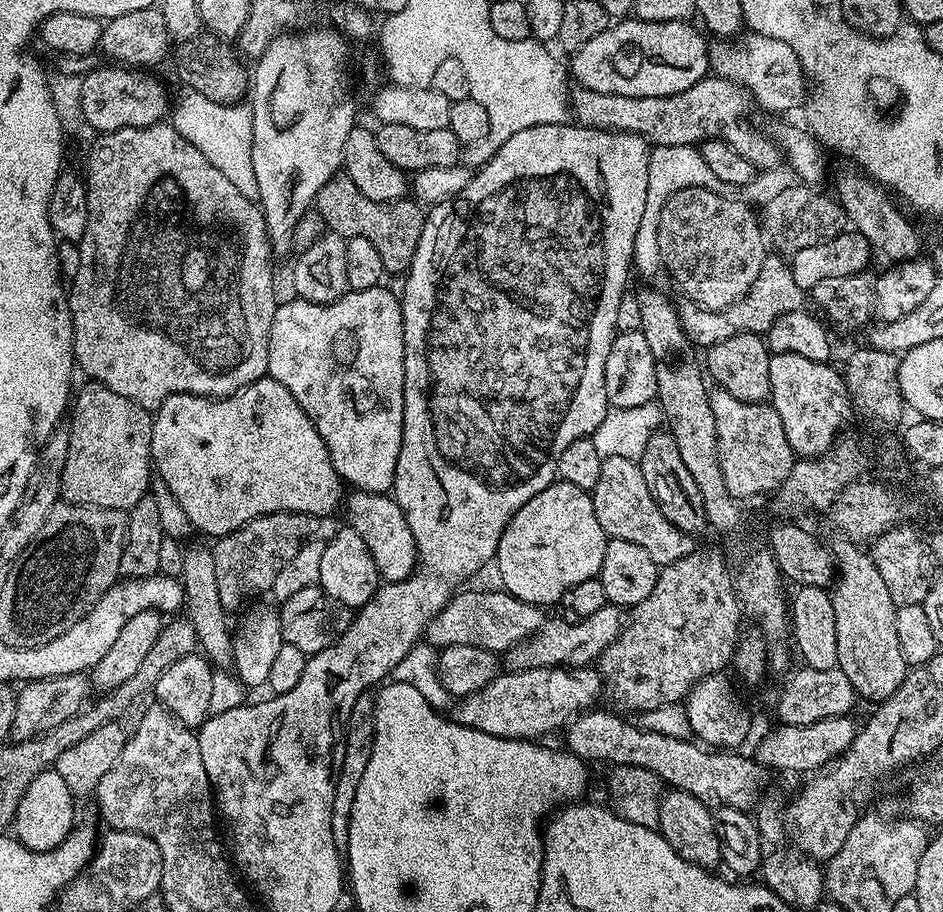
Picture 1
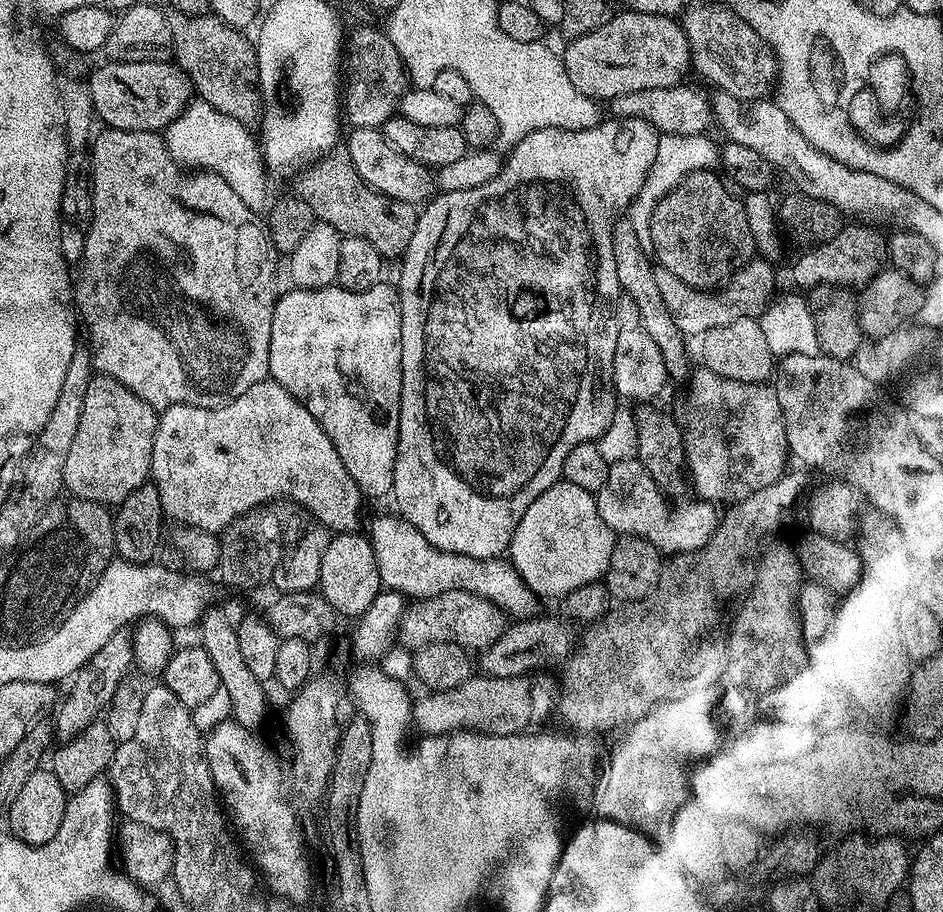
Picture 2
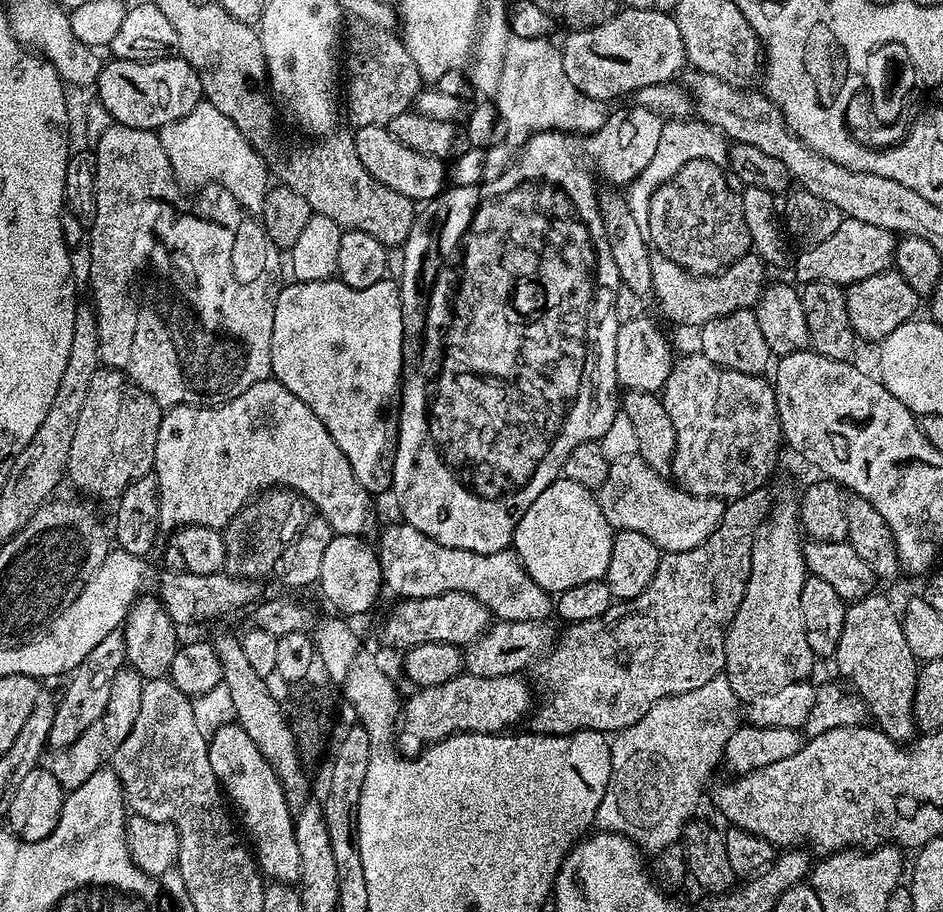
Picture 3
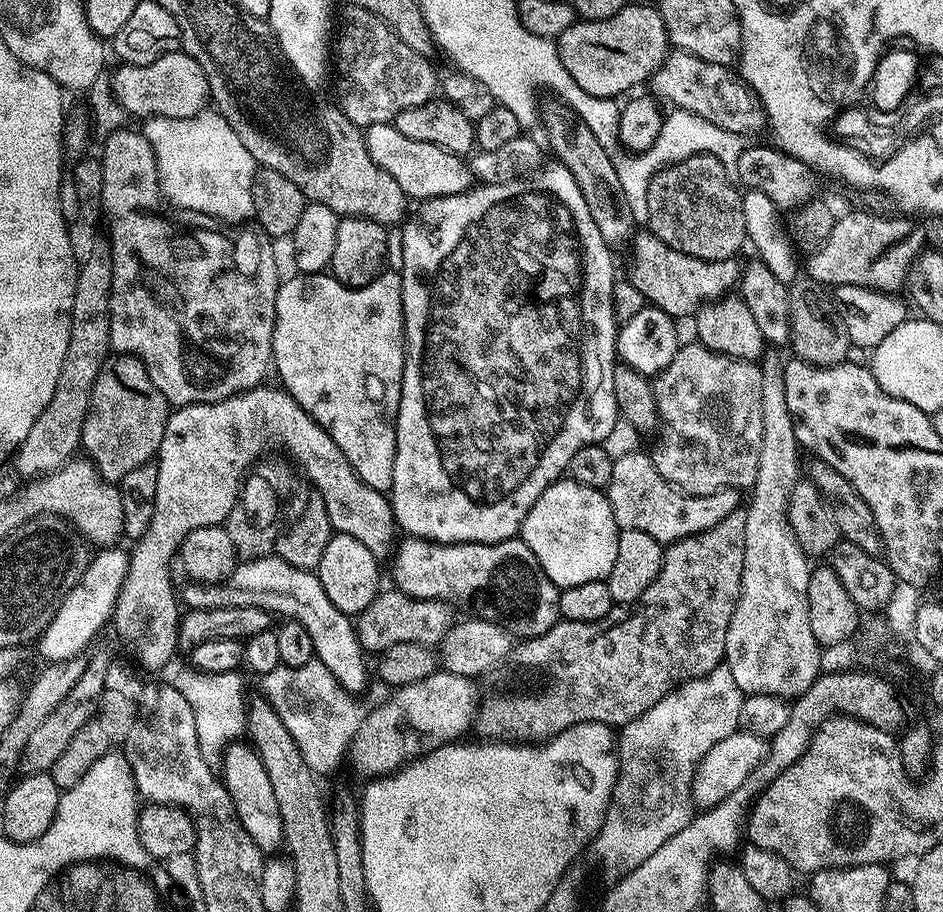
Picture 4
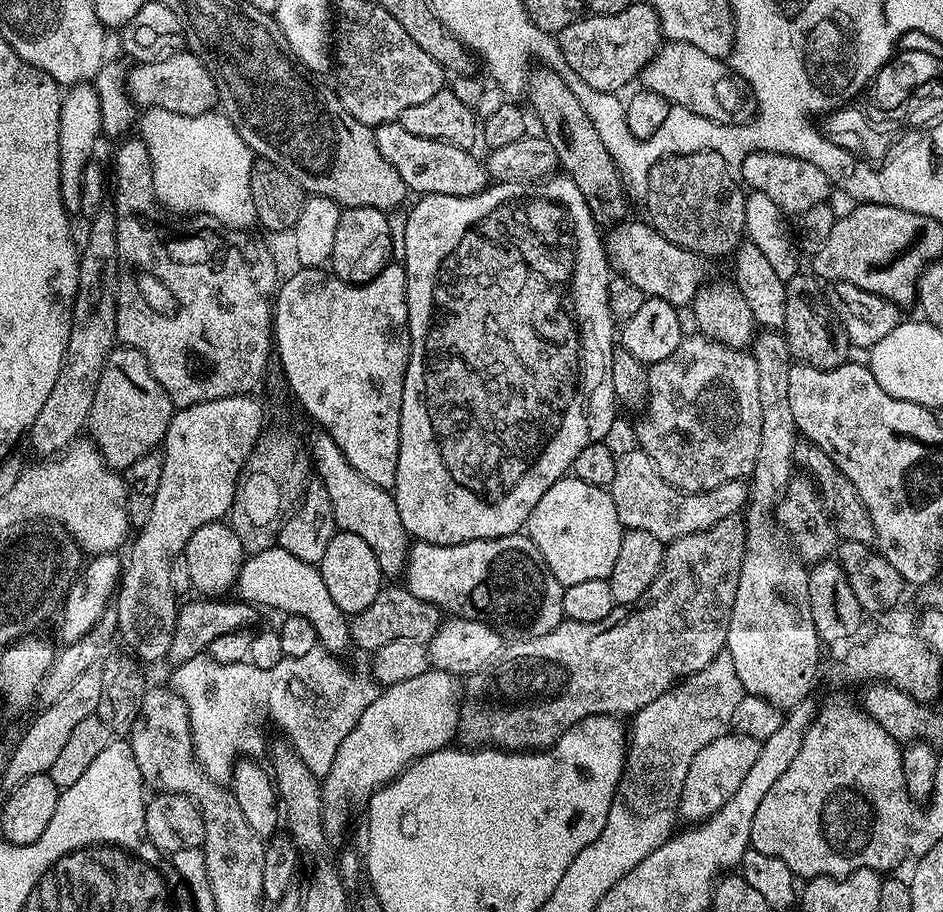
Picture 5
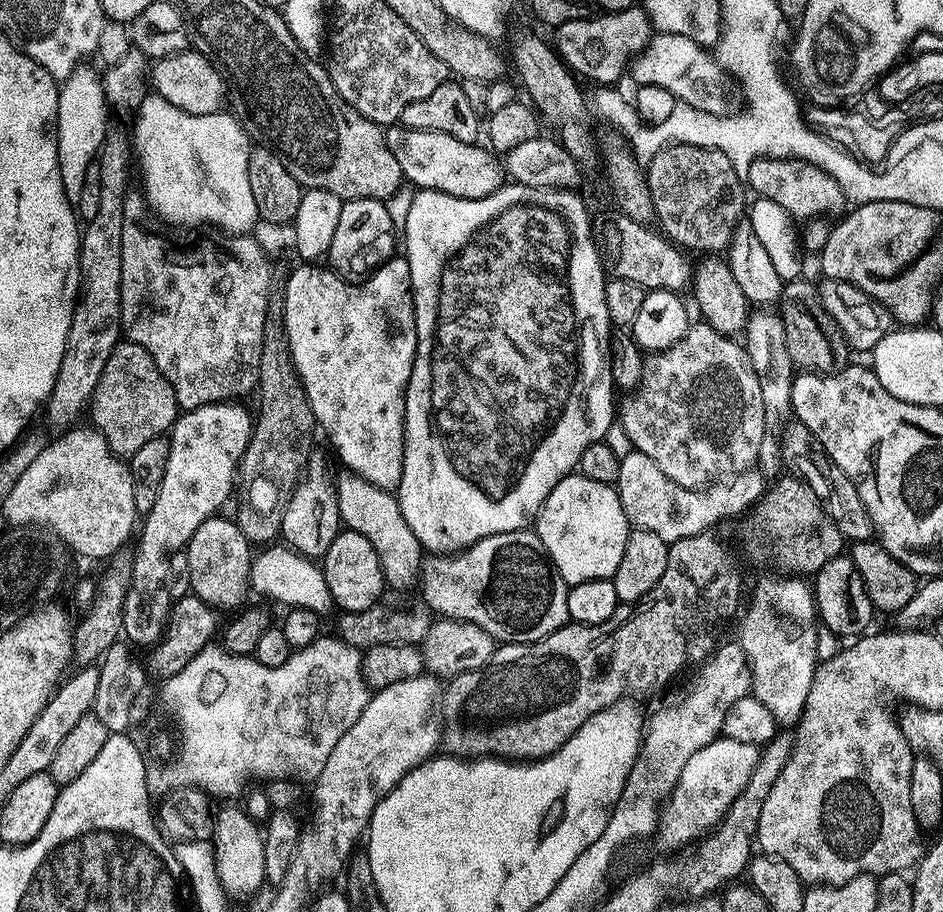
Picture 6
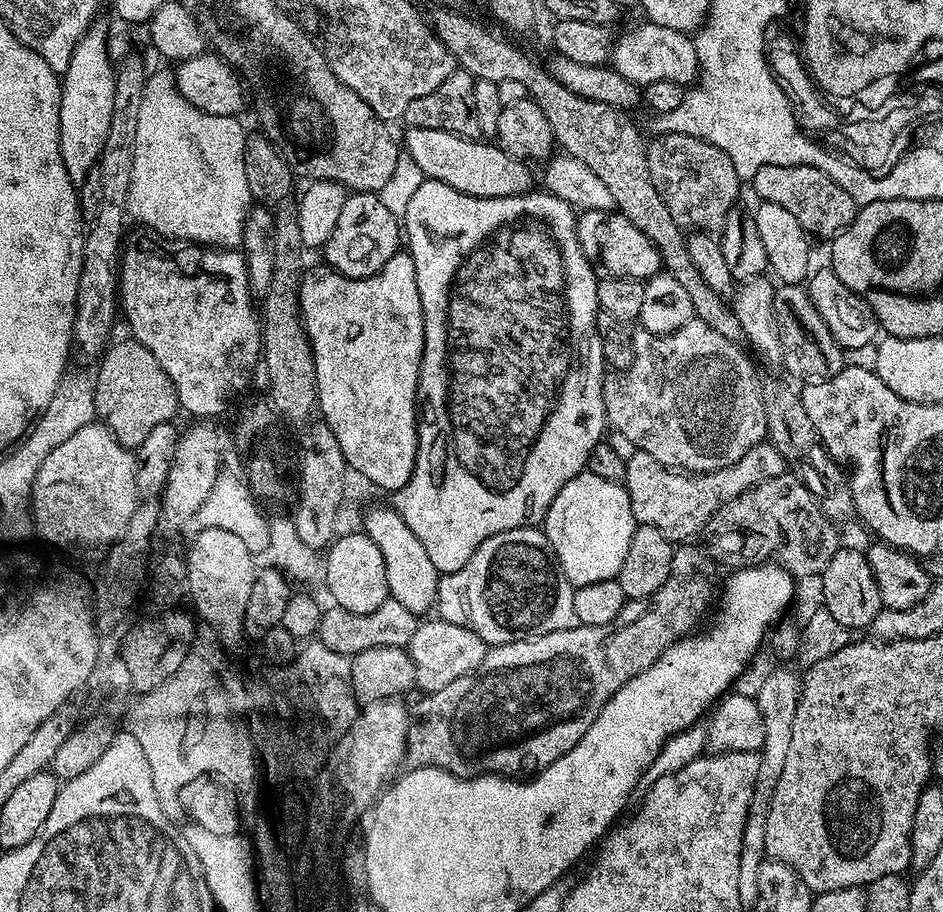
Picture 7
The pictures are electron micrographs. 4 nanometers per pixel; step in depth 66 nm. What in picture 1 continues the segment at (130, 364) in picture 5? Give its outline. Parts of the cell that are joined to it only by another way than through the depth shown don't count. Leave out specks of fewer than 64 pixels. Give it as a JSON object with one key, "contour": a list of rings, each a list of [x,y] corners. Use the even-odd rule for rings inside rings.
{"contour":[[[92,382],[87,386],[89,388],[75,393],[74,403],[70,408],[72,424],[67,425],[70,450],[66,454],[66,466],[62,466],[60,494],[70,504],[87,504],[89,508],[127,510],[150,492],[150,481],[154,476],[152,469],[152,421],[154,416],[149,409],[138,406],[138,402],[130,402],[130,398],[122,398],[122,394],[114,394],[114,390],[110,390],[104,384]]]}

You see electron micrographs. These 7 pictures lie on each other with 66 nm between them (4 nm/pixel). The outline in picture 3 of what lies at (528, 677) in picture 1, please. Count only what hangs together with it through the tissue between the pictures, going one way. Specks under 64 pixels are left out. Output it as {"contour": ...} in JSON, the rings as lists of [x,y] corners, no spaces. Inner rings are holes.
{"contour":[[[461,674],[442,682],[438,686],[430,686],[413,691],[413,696],[403,701],[402,715],[399,717],[400,737],[395,737],[394,743],[399,755],[405,758],[415,758],[430,744],[436,744],[447,736],[456,736],[459,732],[487,732],[489,734],[504,734],[512,728],[532,708],[532,692],[524,681],[523,675],[499,676],[498,678],[482,678]]]}

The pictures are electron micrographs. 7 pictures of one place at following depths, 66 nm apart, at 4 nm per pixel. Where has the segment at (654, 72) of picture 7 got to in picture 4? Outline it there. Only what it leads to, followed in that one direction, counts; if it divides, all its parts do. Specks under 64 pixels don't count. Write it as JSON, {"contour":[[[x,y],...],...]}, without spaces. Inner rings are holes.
{"contour":[[[669,51],[650,84],[656,87],[655,95],[665,96],[673,109],[698,114],[698,118],[706,118],[706,122],[714,122],[714,126],[722,126],[722,130],[730,130],[741,138],[765,130],[768,124],[763,102],[731,67],[706,62],[689,52]]]}

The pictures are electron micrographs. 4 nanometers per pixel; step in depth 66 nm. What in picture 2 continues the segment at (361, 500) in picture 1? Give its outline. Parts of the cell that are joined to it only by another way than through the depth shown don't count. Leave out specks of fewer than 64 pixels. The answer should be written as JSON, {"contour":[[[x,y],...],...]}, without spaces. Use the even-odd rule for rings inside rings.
{"contour":[[[399,514],[374,517],[372,525],[366,529],[366,535],[374,550],[374,562],[378,562],[380,583],[387,591],[399,592],[405,598],[414,596],[412,598],[419,601],[450,590],[466,590],[494,602],[511,617],[532,618],[537,615],[536,603],[538,603],[538,597],[536,593],[531,592],[526,584],[522,582],[520,575],[507,559],[475,560],[469,556],[462,556],[453,552],[442,552],[430,542],[426,542],[426,538],[422,538],[419,530]]]}

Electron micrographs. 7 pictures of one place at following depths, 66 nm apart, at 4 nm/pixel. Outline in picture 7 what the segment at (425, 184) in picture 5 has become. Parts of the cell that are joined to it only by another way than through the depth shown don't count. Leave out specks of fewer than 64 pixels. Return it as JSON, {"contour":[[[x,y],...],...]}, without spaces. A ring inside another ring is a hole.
{"contour":[[[408,128],[405,133],[407,155],[417,163],[427,179],[446,182],[467,196],[523,196],[533,191],[532,172],[528,169],[531,167],[495,143],[450,134],[446,130]]]}

